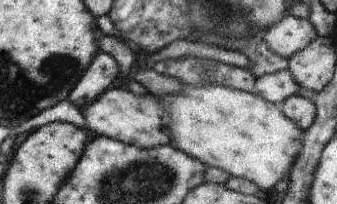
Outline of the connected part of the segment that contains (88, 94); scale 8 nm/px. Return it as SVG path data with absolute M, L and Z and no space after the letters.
M98 50L67 100L81 112L84 105L92 103L96 97L110 87L118 73L120 73L120 67L114 61L114 57Z

